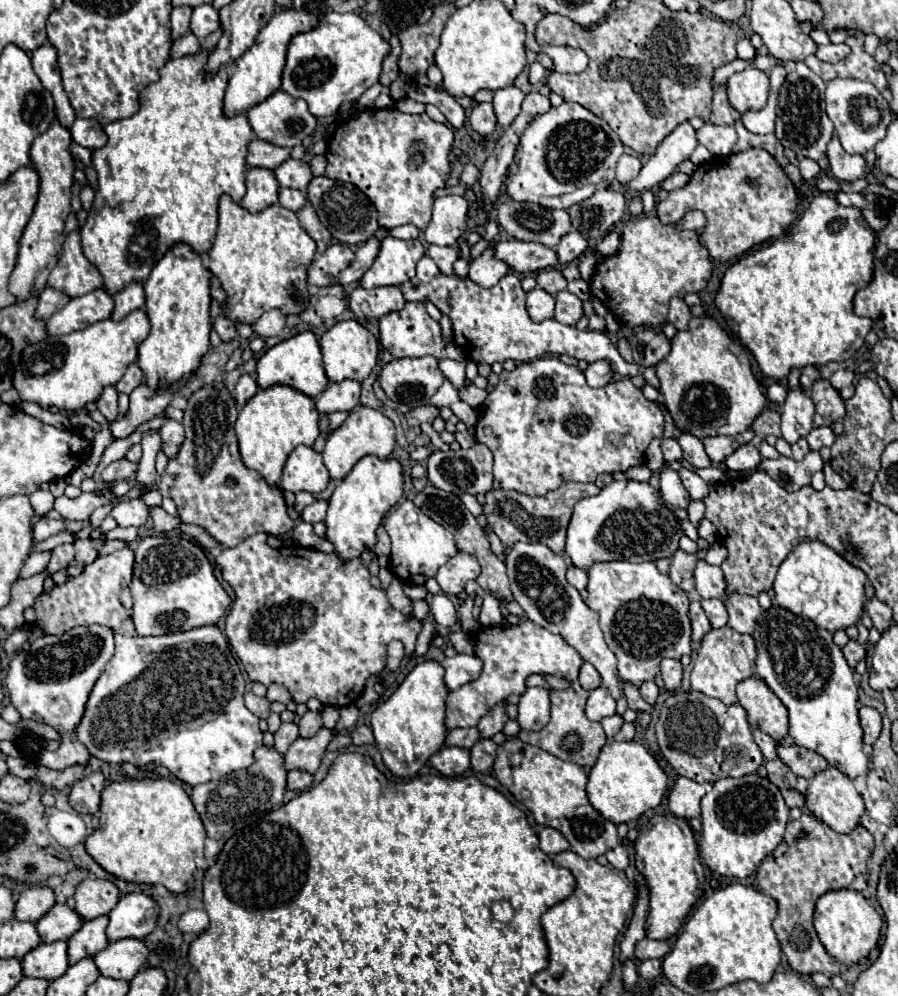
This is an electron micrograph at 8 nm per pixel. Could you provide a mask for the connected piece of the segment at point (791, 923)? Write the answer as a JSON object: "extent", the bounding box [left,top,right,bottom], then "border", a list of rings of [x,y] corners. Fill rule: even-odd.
{"extent":[756,813,874,977],"border":[[[806,813],[798,821],[788,823],[786,839],[792,841],[790,851],[780,857],[774,857],[774,861],[772,857],[766,857],[756,871],[758,887],[770,897],[774,897],[778,903],[778,915],[772,927],[782,945],[782,953],[788,957],[788,963],[794,971],[802,975],[812,973],[824,973],[826,977],[838,975],[840,961],[828,955],[828,951],[824,949],[814,931],[812,925],[814,903],[826,891],[848,889],[854,877],[866,871],[866,861],[874,851],[874,839],[860,825],[850,835],[834,833],[828,825]],[[800,833],[806,833],[806,837],[798,839]]]}

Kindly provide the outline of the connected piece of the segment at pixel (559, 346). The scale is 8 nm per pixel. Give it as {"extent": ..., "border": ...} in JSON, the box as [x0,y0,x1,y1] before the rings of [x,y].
{"extent":[402,255,640,377],"border":[[[424,255],[416,265],[416,277],[404,283],[402,287],[406,301],[424,301],[430,297],[430,301],[452,319],[454,327],[454,343],[466,353],[468,359],[476,363],[504,363],[506,359],[514,359],[518,363],[526,363],[538,357],[546,355],[570,355],[576,359],[584,359],[586,363],[606,359],[610,363],[610,369],[614,373],[620,373],[624,377],[634,377],[640,373],[640,367],[636,363],[626,363],[610,337],[602,331],[592,329],[576,329],[558,321],[542,321],[534,323],[524,307],[526,293],[520,287],[520,279],[514,273],[508,273],[498,281],[498,285],[484,289],[476,285],[474,281],[466,279],[464,283],[452,275],[444,277],[438,267],[428,255]]]}

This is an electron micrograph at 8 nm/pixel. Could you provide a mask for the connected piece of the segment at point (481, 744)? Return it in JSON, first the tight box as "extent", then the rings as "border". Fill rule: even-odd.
{"extent":[470,739,498,773],"border":[[[480,739],[472,749],[470,749],[470,757],[472,757],[472,769],[478,773],[490,773],[492,765],[494,765],[494,757],[496,757],[496,749],[498,745],[492,739]]]}

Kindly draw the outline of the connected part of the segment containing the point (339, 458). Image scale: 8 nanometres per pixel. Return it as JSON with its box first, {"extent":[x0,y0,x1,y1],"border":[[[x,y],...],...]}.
{"extent":[322,407,396,481],"border":[[[358,407],[358,411],[352,411],[348,415],[348,419],[340,425],[340,429],[336,429],[330,435],[330,439],[328,439],[328,443],[326,443],[324,451],[322,451],[324,465],[330,471],[330,477],[340,481],[366,455],[376,455],[378,459],[388,459],[394,445],[396,445],[396,441],[394,441],[394,423],[376,409]]]}

